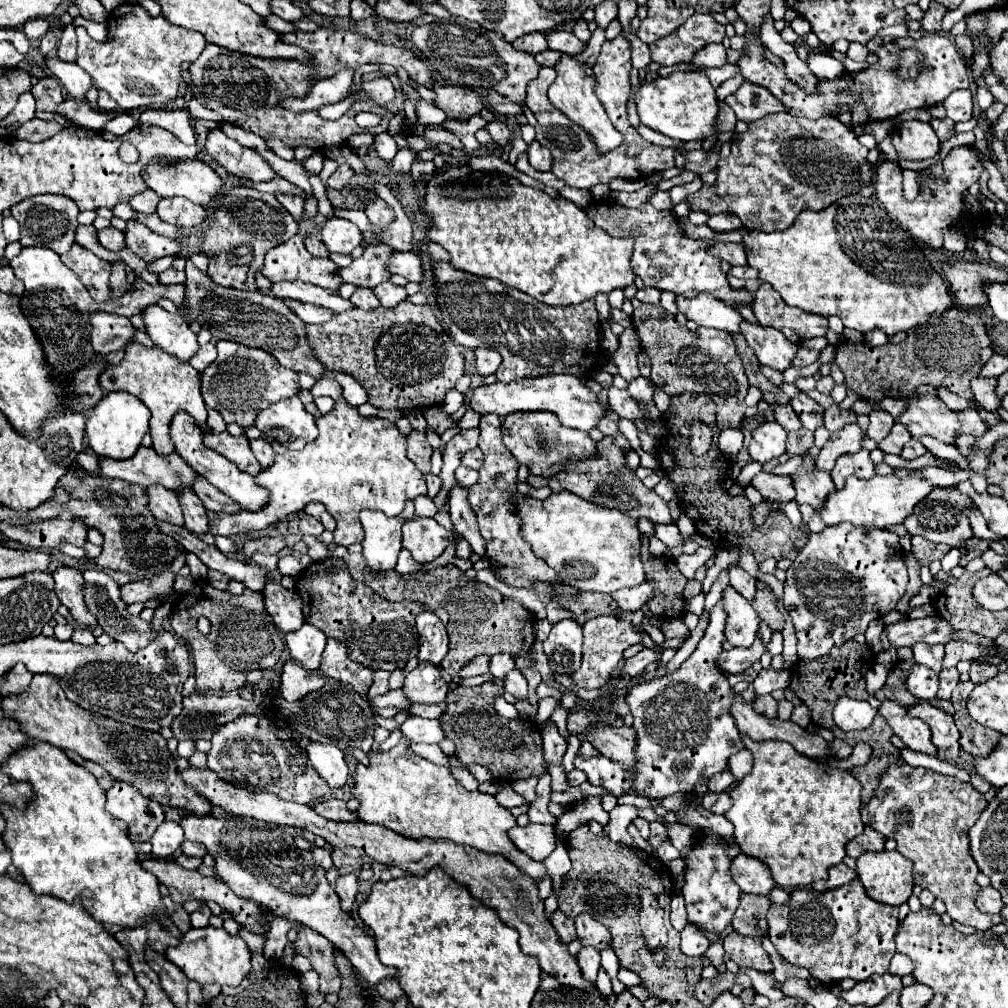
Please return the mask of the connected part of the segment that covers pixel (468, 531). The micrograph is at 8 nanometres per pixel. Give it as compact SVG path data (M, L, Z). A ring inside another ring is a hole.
M456 484L452 488L452 496L450 496L448 504L450 504L450 518L454 524L454 530L464 536L464 540L472 546L474 554L478 554L482 560L488 560L486 540L482 538L478 524L476 524L476 514L472 512L472 508L466 500L466 488L460 488Z

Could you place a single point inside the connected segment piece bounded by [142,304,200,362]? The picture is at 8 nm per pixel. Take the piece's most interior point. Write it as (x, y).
(169, 331)

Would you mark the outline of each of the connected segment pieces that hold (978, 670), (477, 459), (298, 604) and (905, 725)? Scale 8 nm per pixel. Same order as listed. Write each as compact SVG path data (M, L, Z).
M972 662L970 680L972 680L974 684L980 684L980 682L984 682L986 678L992 678L992 676L996 676L996 674L998 674L996 666L990 666L990 664L984 664L984 662Z
M478 448L466 452L466 454L462 456L462 464L468 466L468 468L480 468L480 464L482 464L482 452L480 452Z
M268 580L268 584L262 590L262 596L268 614L282 632L288 634L302 628L304 616L302 616L302 600L298 592L284 588L276 580Z
M886 700L880 704L878 712L886 718L888 726L908 748L916 752L924 752L928 756L938 756L938 748L932 744L930 726L918 718L910 718L906 714L906 706Z

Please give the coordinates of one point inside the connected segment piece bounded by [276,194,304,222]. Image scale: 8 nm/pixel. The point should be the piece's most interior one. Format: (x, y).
(294, 205)

